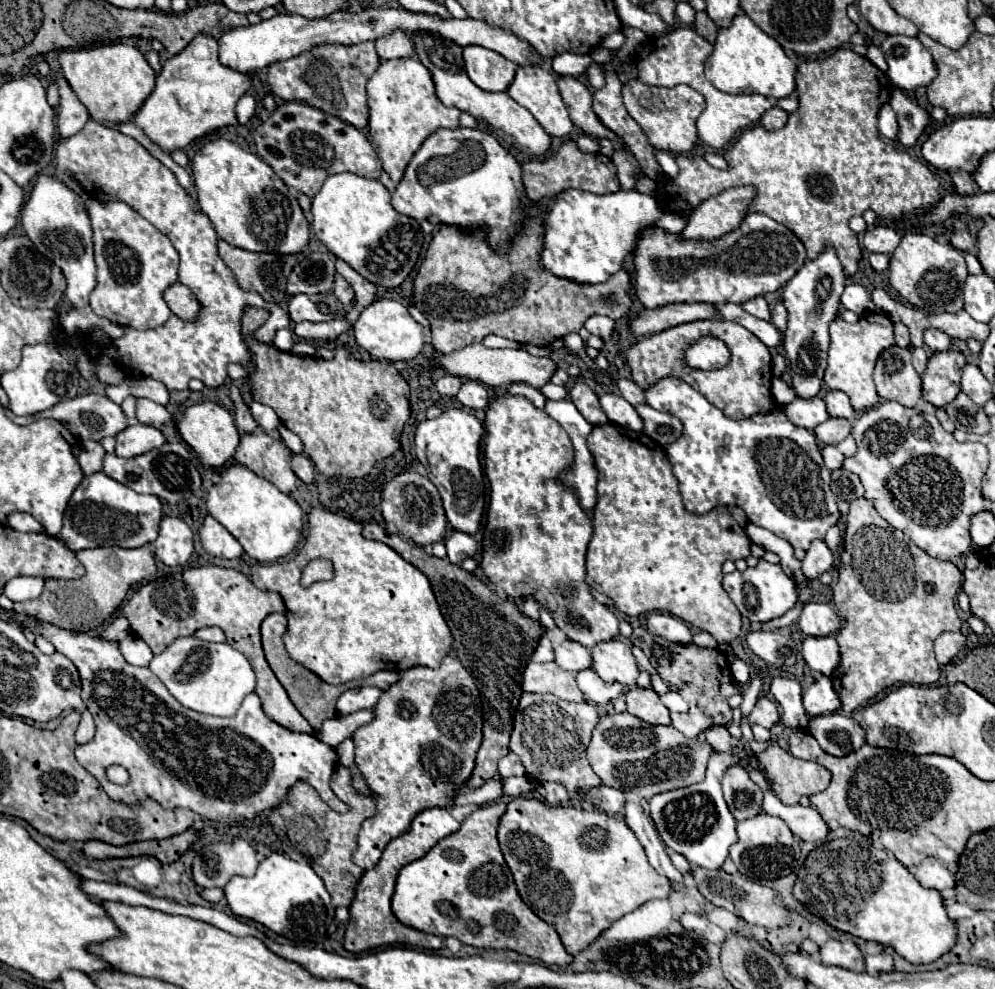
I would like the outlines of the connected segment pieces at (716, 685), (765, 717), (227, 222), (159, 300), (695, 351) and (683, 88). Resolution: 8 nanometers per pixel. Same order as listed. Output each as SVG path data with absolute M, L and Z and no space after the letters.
M636 627L634 633L630 635L630 641L646 653L648 661L660 673L660 677L666 681L668 689L680 693L682 699L690 705L688 713L670 713L672 725L680 733L684 733L686 737L696 737L700 731L704 731L708 727L732 723L732 709L726 699L734 693L742 693L744 685L734 681L730 667L728 667L728 657L720 649L698 647L694 643L690 643L690 645L670 643L664 637L652 635L644 627Z
M766 697L758 699L758 703L754 705L754 711L748 715L748 723L750 725L758 725L760 723L766 729L770 729L776 721L778 721L776 705L770 699L766 699Z
M216 139L204 145L192 163L198 205L210 217L220 239L252 253L296 255L308 245L310 225L302 207L264 159L242 151L232 141Z
M92 199L88 203L88 213L94 229L94 255L96 255L96 289L90 295L90 307L98 317L106 317L112 323L134 327L134 329L148 329L158 327L168 321L172 311L164 301L164 289L178 281L178 253L172 247L170 239L162 235L154 225L150 225L142 215L138 215L130 205L120 201L98 201Z
M700 337L684 349L684 363L692 369L722 369L730 361L730 349L718 337Z
M638 79L626 83L622 87L622 97L628 113L638 121L638 125L646 131L648 141L656 149L664 149L670 153L686 153L692 151L698 143L696 133L696 117L704 111L704 97L692 89L690 85L676 85L672 89L668 87L646 87Z

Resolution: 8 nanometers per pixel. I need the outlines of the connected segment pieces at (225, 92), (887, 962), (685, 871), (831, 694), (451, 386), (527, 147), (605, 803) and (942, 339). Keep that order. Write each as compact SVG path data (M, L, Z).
M200 35L178 55L170 57L156 79L156 89L132 119L166 153L182 149L220 127L238 125L236 103L252 87L252 73L240 73L220 63L218 39Z
M882 951L876 955L866 955L866 971L868 973L890 973L894 969L892 955Z
M668 849L668 857L670 857L670 861L674 863L674 867L676 867L684 877L690 875L690 869L692 869L692 867L690 867L690 863L688 863L684 857L680 857L678 853L674 853L674 851L670 851L670 849Z
M820 677L814 685L804 691L804 709L808 717L818 717L824 713L834 713L840 709L840 699L828 677Z
M442 375L438 381L436 381L436 389L440 395L448 395L448 397L454 397L458 393L462 385L462 379L454 377L454 375Z
M424 31L414 33L414 47L418 51L420 61L430 69L432 79L436 83L436 93L438 99L448 105L448 107L458 107L460 111L470 113L472 117L476 117L478 121L484 121L498 137L502 137L506 143L510 143L512 147L516 147L518 151L530 155L530 157L542 157L550 151L552 147L552 137L544 131L544 127L534 119L534 115L524 109L520 103L516 103L506 91L502 93L490 93L490 91L482 91L480 87L476 87L470 77L464 71L464 61L462 61L462 47L442 39L442 37L432 37Z
M600 785L596 789L592 789L590 793L582 795L582 801L588 803L600 803L602 809L606 809L608 813L622 813L624 805L626 805L626 795L620 789L612 789L608 785Z
M930 329L930 331L924 333L924 343L926 343L934 353L938 353L938 351L950 351L952 345L954 345L952 339L950 339L946 333L936 331L936 329Z

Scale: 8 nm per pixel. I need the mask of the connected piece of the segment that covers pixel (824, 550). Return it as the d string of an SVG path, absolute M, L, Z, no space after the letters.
M816 539L812 541L812 547L806 551L806 557L802 561L802 571L808 579L818 579L824 571L828 571L834 565L834 553L832 549Z

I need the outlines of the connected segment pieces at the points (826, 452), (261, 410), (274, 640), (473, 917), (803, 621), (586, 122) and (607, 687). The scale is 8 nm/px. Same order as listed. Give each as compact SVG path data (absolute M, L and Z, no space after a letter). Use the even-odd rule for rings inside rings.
M824 445L824 447L822 447L822 457L824 457L824 465L826 465L830 471L842 467L844 455L842 455L834 445Z
M252 401L252 403L250 403L250 411L252 411L254 421L256 421L262 429L266 429L266 431L278 429L278 427L282 425L280 419L278 419L278 415L274 413L274 409L268 407L268 405L262 405L262 403L258 403L258 401Z
M272 613L268 615L264 621L262 621L262 647L264 647L264 653L266 653L266 659L268 659L268 665L272 667L272 671L276 673L278 681L284 685L290 701L294 703L294 707L302 713L302 717L314 727L318 729L322 725L324 719L328 717L334 717L336 715L336 699L338 695L342 695L346 689L361 688L364 686L375 686L386 691L390 685L394 685L400 675L398 671L378 671L370 677L364 677L364 679L354 679L354 681L348 681L348 683L342 683L342 685L328 685L324 683L318 675L314 675L312 671L304 669L300 663L296 663L294 659L290 659L290 655L286 653L284 649L284 643L282 643L282 633L286 631L286 615L284 613Z
M494 801L490 805L476 809L464 819L464 823L456 833L440 839L422 859L416 859L406 867L402 867L396 881L396 891L392 897L392 911L402 925L424 933L444 935L444 937L452 935L462 943L474 945L474 947L512 949L516 953L528 955L548 965L570 965L572 955L566 953L556 929L546 921L542 921L540 917L536 917L532 909L518 895L514 877L502 857L502 851L496 839L498 821L504 811L506 811L504 801Z
M806 603L800 613L798 625L806 635L824 637L830 633L838 633L842 623L838 613L828 603Z
M560 75L558 89L576 127L580 127L586 135L594 139L606 137L610 141L620 143L620 137L616 137L610 129L604 129L604 123L596 117L592 109L592 93L580 79L570 77L570 75Z
M594 669L580 671L576 681L578 681L578 685L584 693L584 699L594 701L598 705L606 705L606 703L610 703L612 699L616 699L624 693L624 685L602 681Z

